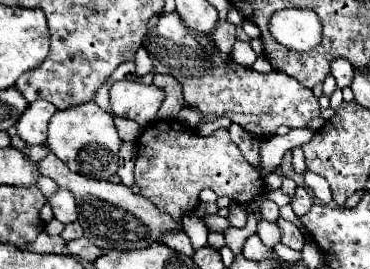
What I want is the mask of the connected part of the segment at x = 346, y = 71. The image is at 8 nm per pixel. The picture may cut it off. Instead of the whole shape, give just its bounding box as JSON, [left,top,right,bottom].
[331,57,353,87]

